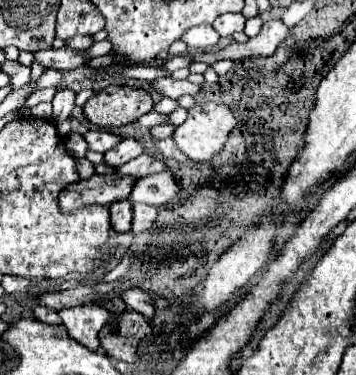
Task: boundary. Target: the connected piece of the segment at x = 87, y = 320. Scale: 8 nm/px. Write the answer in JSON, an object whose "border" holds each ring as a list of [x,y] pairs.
{"border":[[[97,304],[89,306],[75,306],[75,308],[63,308],[59,310],[59,316],[67,328],[67,334],[71,340],[87,346],[89,350],[99,348],[99,330],[111,320],[111,312]]]}

